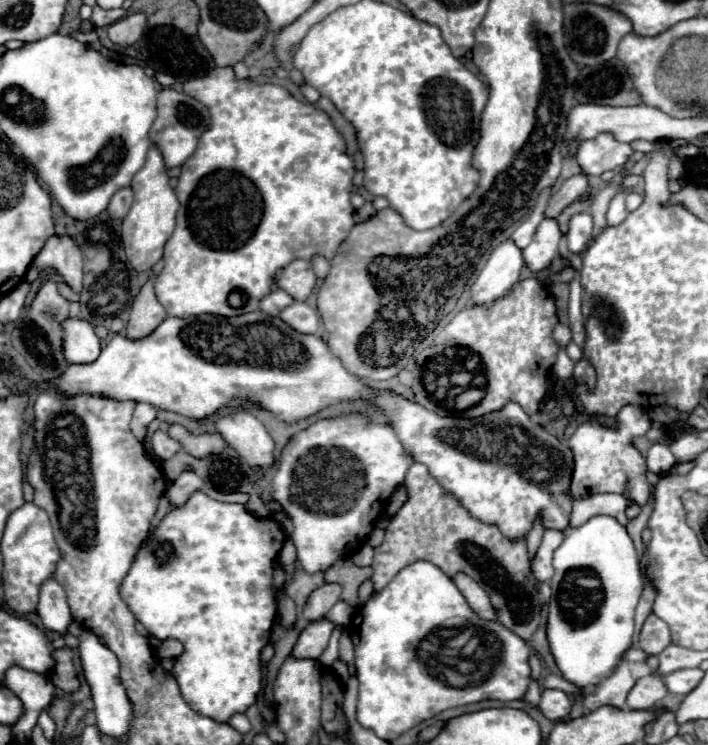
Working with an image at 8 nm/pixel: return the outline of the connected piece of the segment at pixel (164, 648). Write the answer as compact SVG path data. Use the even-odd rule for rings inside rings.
M164 640L164 642L160 642L160 646L158 646L156 652L158 652L160 660L166 660L166 658L180 656L182 650L184 650L184 646L178 640Z

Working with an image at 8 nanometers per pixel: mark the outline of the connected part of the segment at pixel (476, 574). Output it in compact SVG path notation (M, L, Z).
M420 462L412 464L404 486L408 490L408 500L390 518L386 538L382 546L374 550L374 590L384 588L384 584L388 584L404 566L416 560L428 560L436 564L448 576L466 572L488 592L498 622L516 632L520 638L530 640L540 624L542 604L536 580L530 572L526 540L510 540L498 530L498 526L484 524L478 518L470 516L468 510L456 500L456 496L444 492L438 480L430 476L428 468Z

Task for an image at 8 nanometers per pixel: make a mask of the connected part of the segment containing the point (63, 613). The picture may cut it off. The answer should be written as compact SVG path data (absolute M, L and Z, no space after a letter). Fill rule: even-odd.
M50 578L42 584L36 612L42 618L46 630L54 630L60 634L68 632L72 614L70 614L68 602L66 602L66 592L54 578Z

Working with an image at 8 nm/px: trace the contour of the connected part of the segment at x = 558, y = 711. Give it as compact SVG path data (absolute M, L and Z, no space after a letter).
M542 690L542 702L538 706L548 720L564 720L570 714L572 700L562 690Z

